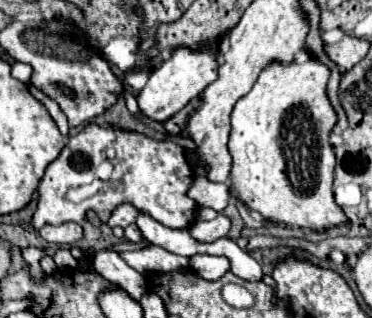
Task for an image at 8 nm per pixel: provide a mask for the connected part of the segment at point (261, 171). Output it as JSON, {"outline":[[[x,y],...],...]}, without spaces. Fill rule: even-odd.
{"outline":[[[316,59],[306,63],[270,63],[260,73],[252,91],[244,95],[232,111],[232,131],[228,139],[228,151],[232,155],[230,189],[238,201],[242,201],[252,213],[276,225],[300,227],[302,231],[326,231],[340,225],[350,225],[344,211],[334,203],[332,179],[334,179],[334,151],[328,141],[336,123],[334,109],[324,93],[330,71]]]}

